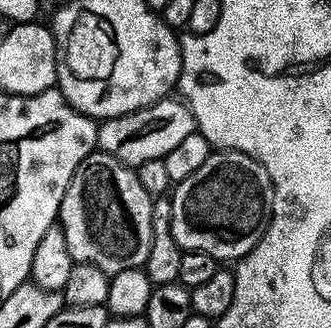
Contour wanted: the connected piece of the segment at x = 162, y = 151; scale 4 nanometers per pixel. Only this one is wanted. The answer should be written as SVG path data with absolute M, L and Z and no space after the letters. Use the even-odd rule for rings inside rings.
M167 96L148 108L140 108L119 118L99 121L97 149L120 160L120 164L137 168L148 160L164 160L168 152L172 152L172 148L184 141L184 136L192 136L195 132L194 117L186 103L177 97Z

